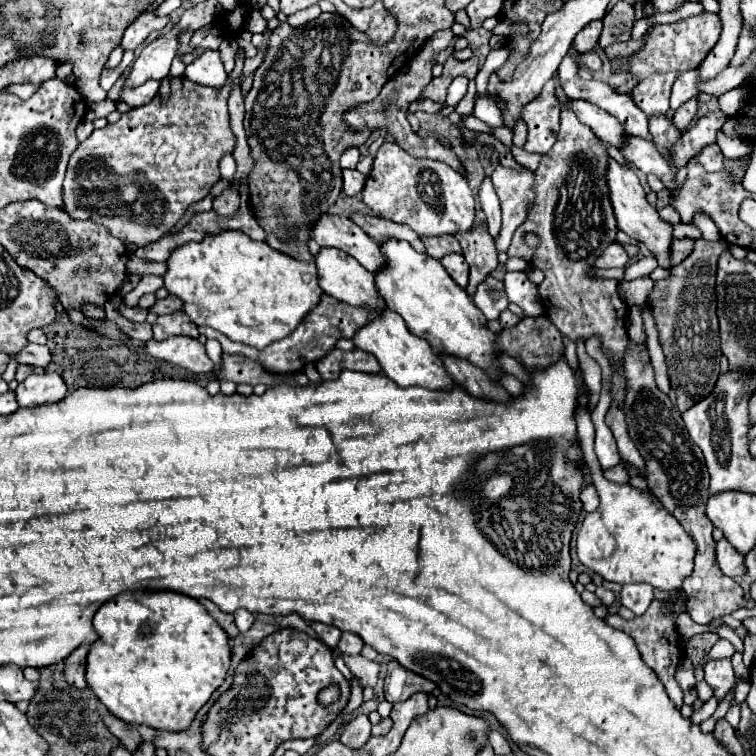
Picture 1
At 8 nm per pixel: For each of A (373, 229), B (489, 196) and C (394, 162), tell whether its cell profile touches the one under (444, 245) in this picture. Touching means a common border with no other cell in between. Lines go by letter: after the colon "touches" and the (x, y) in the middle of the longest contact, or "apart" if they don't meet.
A: touches (424, 246)
B: apart
C: touches (438, 235)

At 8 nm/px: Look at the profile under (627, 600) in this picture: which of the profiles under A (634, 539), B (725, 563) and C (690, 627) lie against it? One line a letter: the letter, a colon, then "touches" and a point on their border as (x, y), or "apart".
A: touches (640, 582)
B: apart
C: apart

